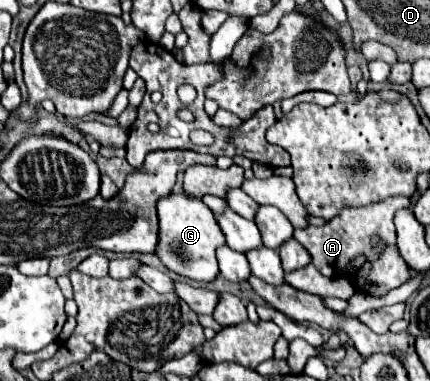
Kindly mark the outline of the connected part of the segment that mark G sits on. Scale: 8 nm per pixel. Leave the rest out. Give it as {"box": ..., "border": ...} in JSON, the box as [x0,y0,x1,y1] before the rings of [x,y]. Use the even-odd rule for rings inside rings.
{"box":[157,193,225,283],"border":[[[169,193],[157,201],[157,215],[159,215],[159,245],[157,257],[163,265],[183,277],[209,283],[219,275],[219,265],[215,251],[217,247],[225,245],[225,237],[217,227],[215,215],[211,209],[197,197],[187,193]]]}

